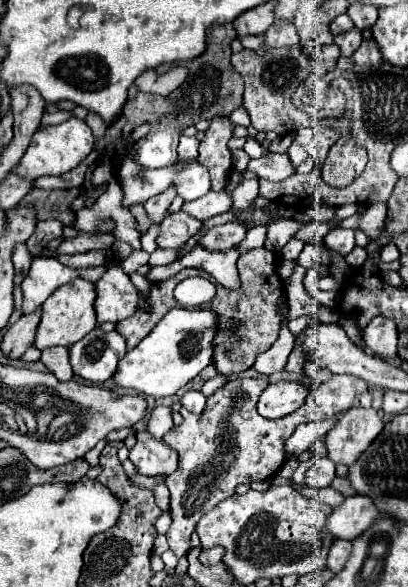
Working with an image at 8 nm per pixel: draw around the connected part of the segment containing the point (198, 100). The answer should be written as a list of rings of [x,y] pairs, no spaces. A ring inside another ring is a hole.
[[[232,23],[226,25],[214,25],[208,33],[208,49],[192,59],[186,61],[188,67],[188,79],[170,95],[150,95],[150,93],[138,93],[136,99],[126,101],[122,115],[106,129],[104,137],[96,141],[98,159],[96,165],[108,165],[108,149],[110,149],[110,167],[112,173],[118,173],[124,157],[128,151],[134,151],[134,159],[140,161],[146,169],[160,169],[170,167],[178,161],[178,139],[182,131],[190,125],[196,125],[200,119],[214,119],[218,115],[230,115],[234,109],[242,105],[242,93],[244,93],[244,81],[242,77],[232,69],[230,65],[230,43],[236,39],[236,29]],[[148,123],[152,129],[144,139],[130,141],[130,133]]]

